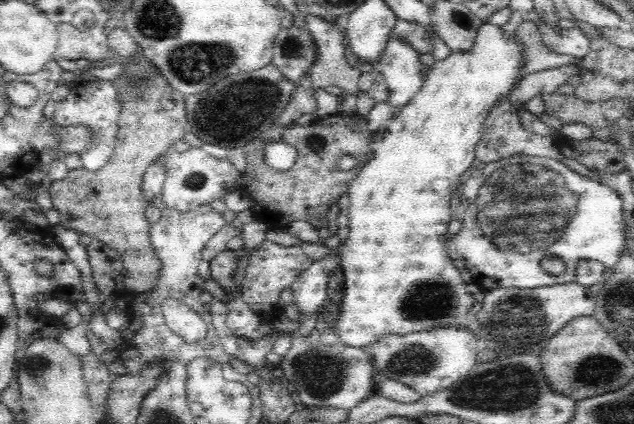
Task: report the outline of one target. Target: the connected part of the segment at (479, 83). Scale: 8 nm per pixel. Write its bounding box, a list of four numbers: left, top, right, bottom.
[334,20,526,348]

